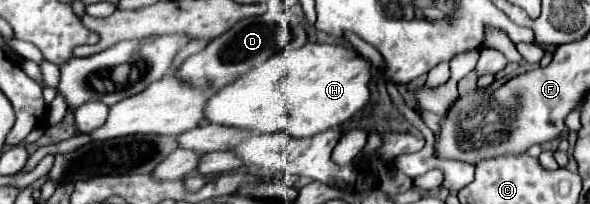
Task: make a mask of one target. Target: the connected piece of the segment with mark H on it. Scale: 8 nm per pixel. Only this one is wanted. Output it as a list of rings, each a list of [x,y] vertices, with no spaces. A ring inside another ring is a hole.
[[[310,42],[298,50],[284,50],[284,52],[278,52],[274,56],[270,56],[264,64],[248,70],[244,76],[240,76],[236,82],[224,86],[222,90],[218,90],[206,104],[204,112],[206,112],[206,118],[212,122],[212,124],[224,124],[224,126],[236,126],[236,128],[244,128],[244,130],[250,130],[252,134],[270,134],[270,132],[290,132],[292,136],[296,138],[306,138],[306,136],[314,136],[318,132],[324,132],[324,130],[330,130],[334,126],[340,126],[344,124],[348,118],[352,118],[356,112],[360,112],[368,100],[370,100],[370,90],[368,90],[368,84],[370,84],[370,78],[372,78],[372,66],[362,60],[354,50],[348,50],[344,46],[338,46],[338,44],[316,44],[316,42]]]

